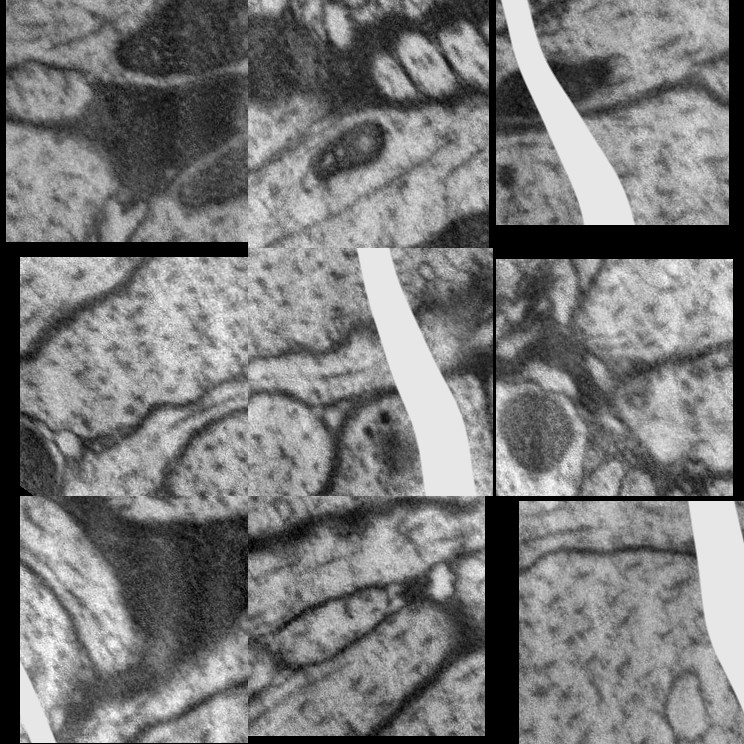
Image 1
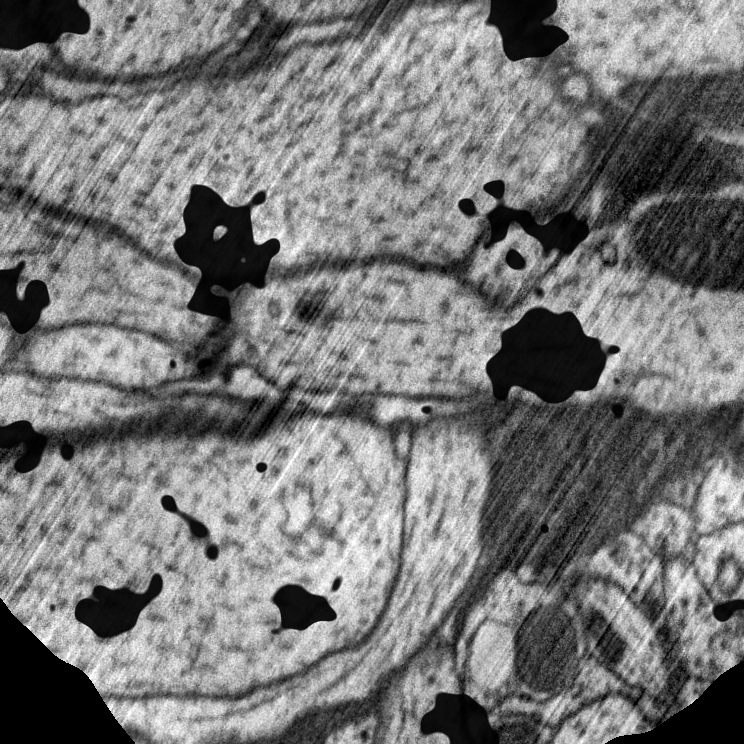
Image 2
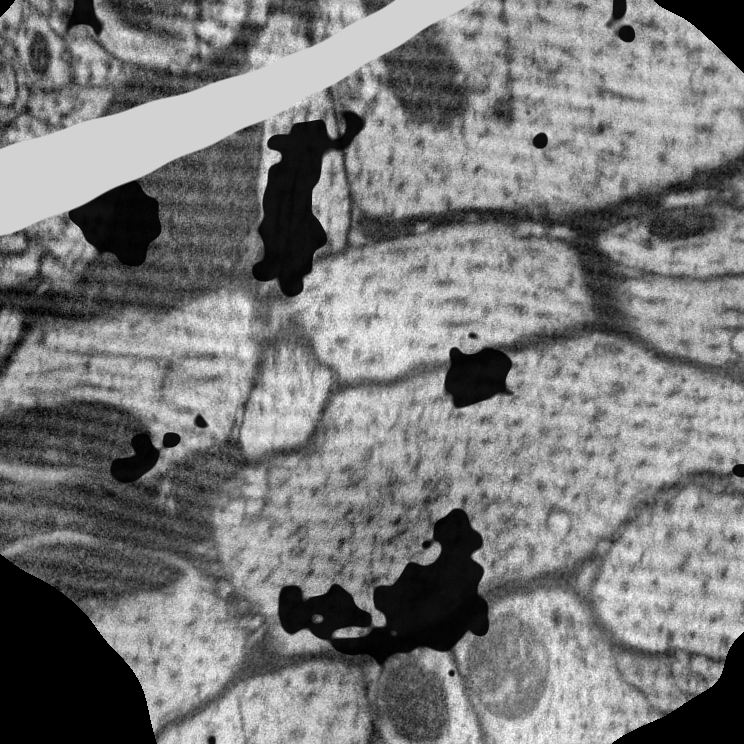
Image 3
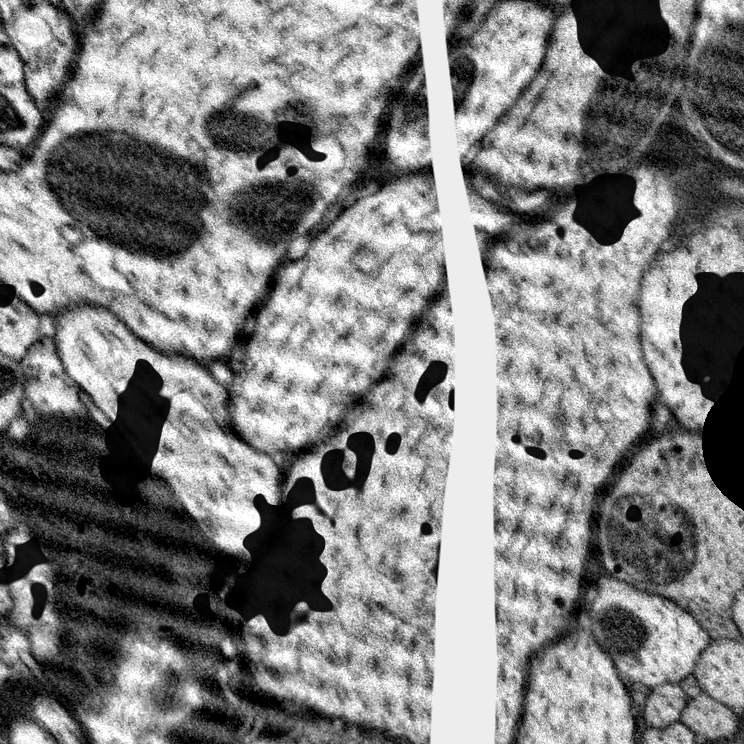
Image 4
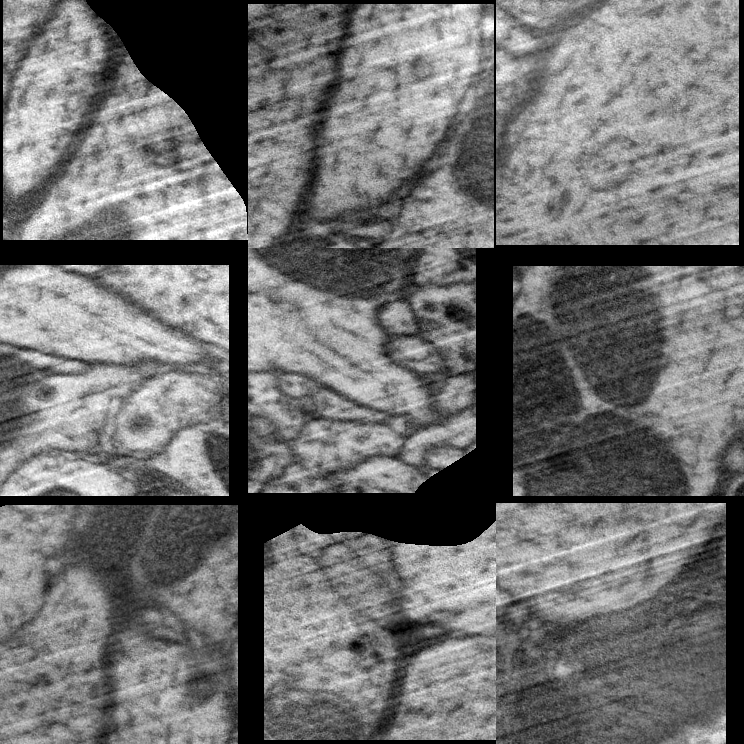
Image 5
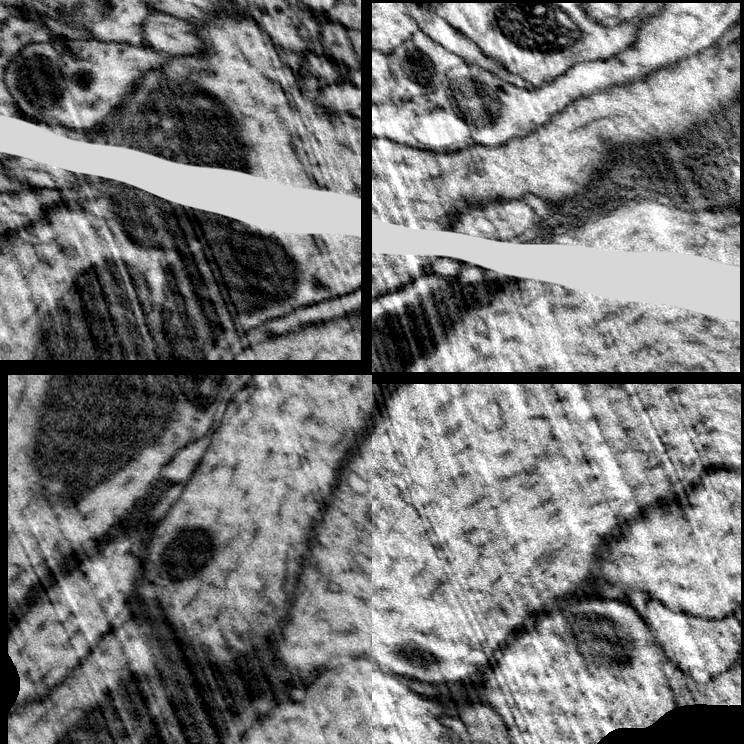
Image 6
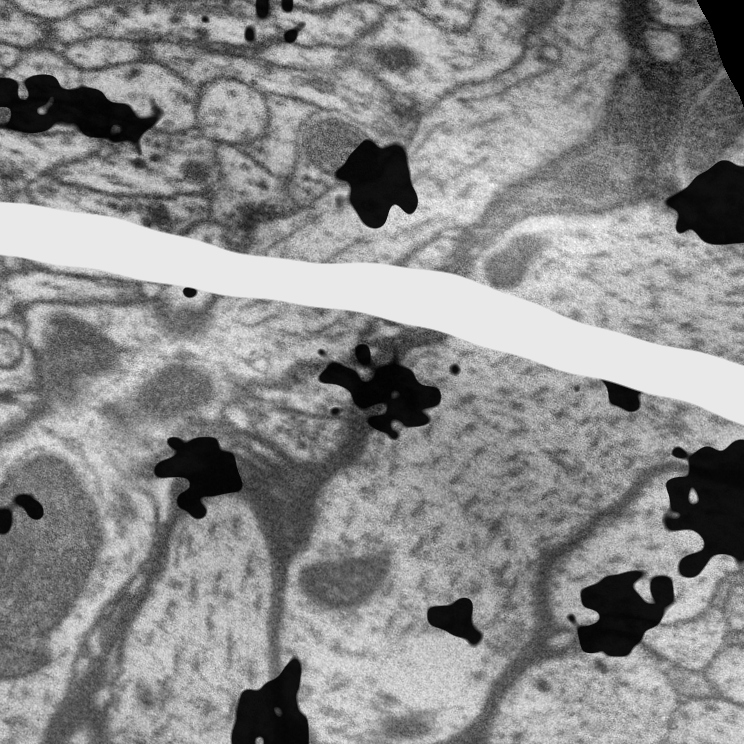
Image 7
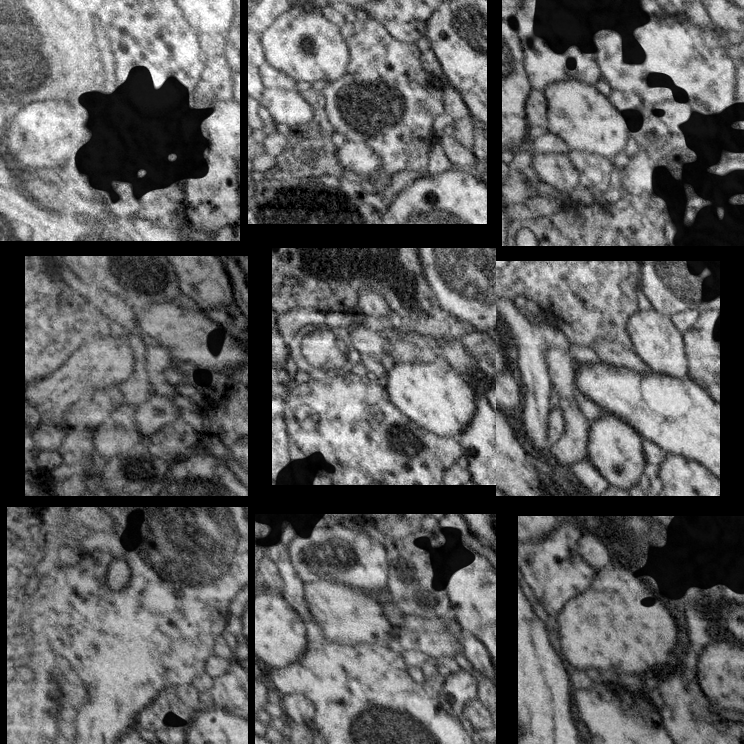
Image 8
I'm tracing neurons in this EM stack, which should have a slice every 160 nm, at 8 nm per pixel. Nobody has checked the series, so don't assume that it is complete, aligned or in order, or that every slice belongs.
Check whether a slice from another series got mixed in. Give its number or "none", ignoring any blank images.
8

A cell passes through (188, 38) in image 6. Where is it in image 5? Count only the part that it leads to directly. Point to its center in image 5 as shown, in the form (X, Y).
(395, 318)

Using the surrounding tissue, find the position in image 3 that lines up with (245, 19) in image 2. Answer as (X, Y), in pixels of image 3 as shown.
(577, 586)

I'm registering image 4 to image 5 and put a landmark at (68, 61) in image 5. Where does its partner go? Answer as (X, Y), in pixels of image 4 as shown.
(525, 15)

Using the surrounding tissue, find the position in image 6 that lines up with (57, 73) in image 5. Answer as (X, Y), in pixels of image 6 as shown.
(83, 600)

